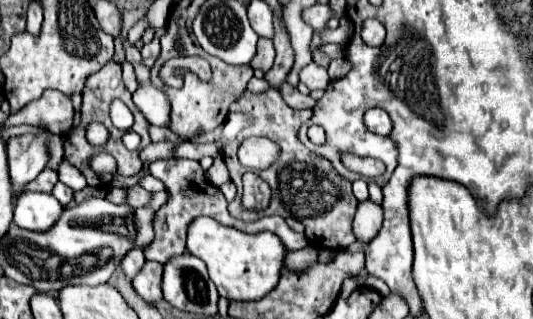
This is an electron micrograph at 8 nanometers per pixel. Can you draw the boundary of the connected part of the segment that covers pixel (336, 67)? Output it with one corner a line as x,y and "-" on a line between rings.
335,58
329,66
329,76
331,80
337,80
337,78
343,78
349,70
351,70
351,62
347,58

